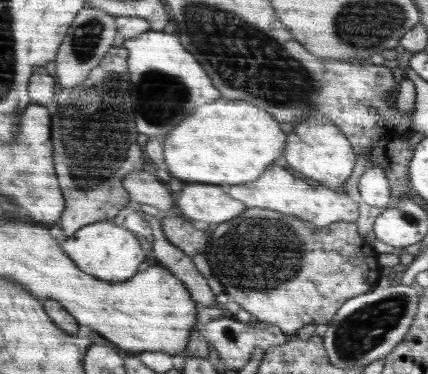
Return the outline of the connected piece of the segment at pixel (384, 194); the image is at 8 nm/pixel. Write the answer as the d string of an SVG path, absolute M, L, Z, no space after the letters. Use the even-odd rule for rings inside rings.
M369 166L357 184L362 202L373 207L386 207L391 202L390 185L379 166Z

